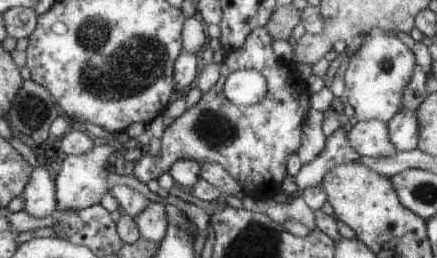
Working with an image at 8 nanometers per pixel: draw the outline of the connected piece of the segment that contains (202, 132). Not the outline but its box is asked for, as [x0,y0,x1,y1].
[129,27,309,199]

